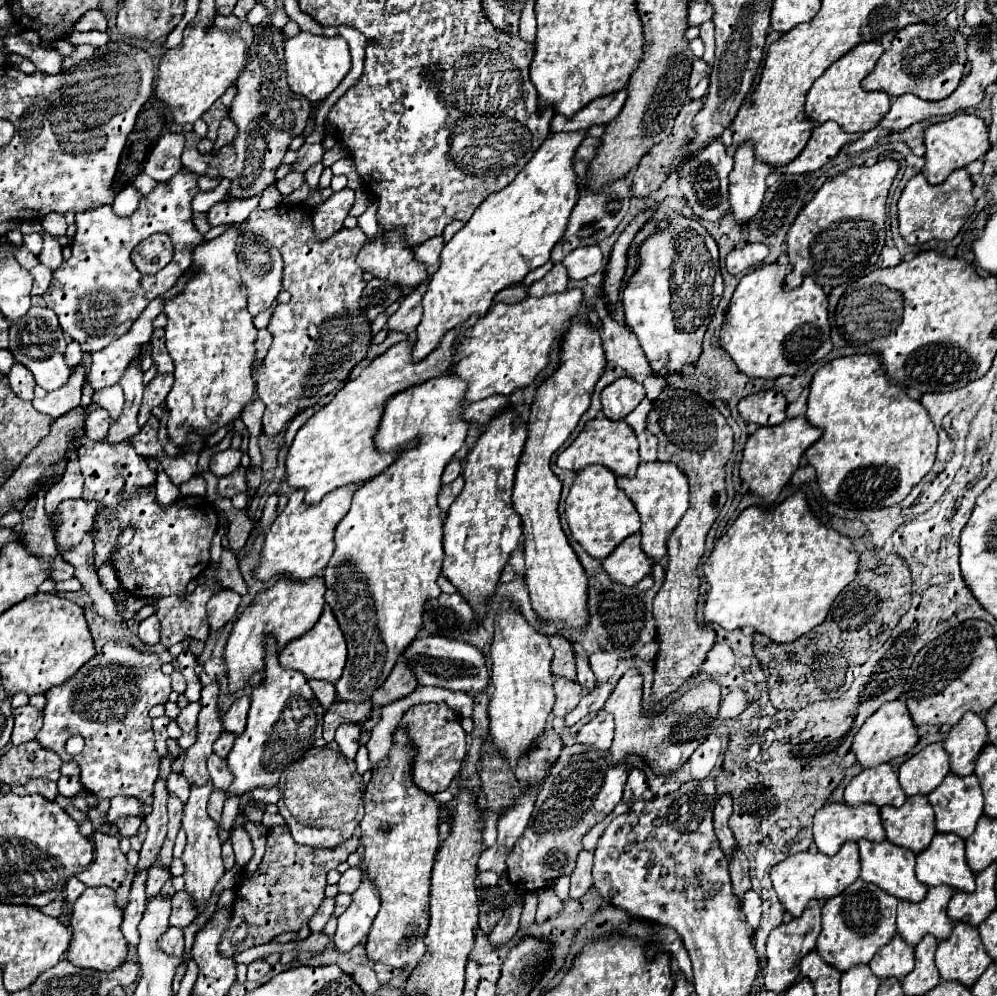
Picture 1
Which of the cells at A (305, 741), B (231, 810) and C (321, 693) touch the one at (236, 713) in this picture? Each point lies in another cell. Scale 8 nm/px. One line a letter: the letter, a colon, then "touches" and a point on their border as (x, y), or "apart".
A: touches (246, 717)
B: apart
C: apart

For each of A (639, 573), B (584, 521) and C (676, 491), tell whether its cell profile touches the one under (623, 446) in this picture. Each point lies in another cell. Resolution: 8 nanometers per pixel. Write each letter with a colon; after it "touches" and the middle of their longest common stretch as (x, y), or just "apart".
A: apart
B: touches (599, 464)
C: touches (628, 476)

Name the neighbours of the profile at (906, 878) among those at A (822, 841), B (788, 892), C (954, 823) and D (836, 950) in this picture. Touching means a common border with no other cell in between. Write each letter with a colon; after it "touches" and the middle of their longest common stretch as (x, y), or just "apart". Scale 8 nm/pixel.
A: touches (871, 840)
B: touches (859, 859)
C: apart
D: touches (879, 888)

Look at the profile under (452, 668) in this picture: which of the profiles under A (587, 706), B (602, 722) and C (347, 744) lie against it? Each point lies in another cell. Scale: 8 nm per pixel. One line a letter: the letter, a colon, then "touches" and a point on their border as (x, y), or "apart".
A: apart
B: apart
C: apart

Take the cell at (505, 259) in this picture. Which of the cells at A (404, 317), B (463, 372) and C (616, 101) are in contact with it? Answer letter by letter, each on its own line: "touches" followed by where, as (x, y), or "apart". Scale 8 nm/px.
A: touches (422, 304)
B: touches (445, 335)
C: touches (568, 131)

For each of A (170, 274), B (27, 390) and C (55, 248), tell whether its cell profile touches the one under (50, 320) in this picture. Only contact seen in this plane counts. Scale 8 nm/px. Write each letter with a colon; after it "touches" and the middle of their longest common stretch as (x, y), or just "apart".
A: touches (57, 318)
B: touches (28, 369)
C: apart

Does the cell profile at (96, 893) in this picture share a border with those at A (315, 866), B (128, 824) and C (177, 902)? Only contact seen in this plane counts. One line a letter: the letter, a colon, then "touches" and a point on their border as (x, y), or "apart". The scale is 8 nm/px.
A: apart
B: apart
C: apart

